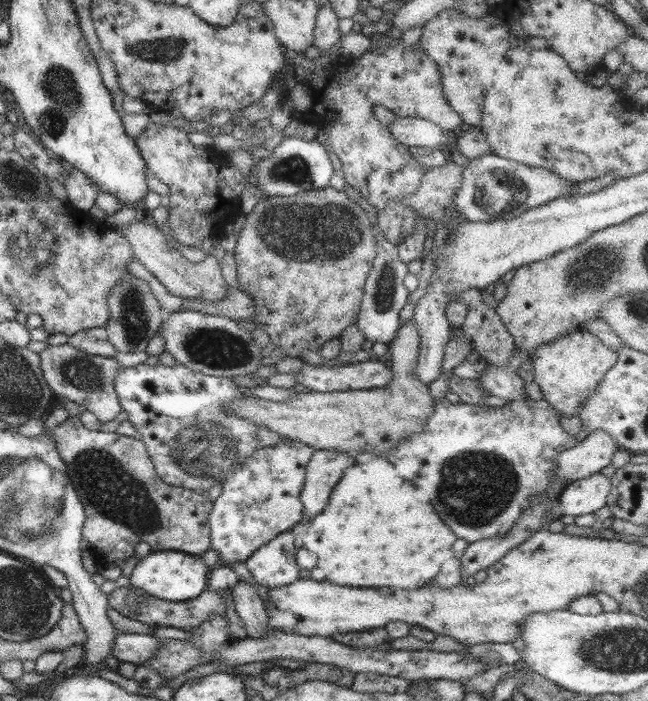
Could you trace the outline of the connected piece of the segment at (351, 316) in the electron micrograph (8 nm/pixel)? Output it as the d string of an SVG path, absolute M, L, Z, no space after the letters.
M330 185L294 196L261 197L253 210L244 215L233 257L239 288L253 300L253 324L270 337L269 350L280 348L290 358L300 358L302 352L319 353L325 342L337 338L348 325L357 322L364 285L376 258L371 220L344 191Z

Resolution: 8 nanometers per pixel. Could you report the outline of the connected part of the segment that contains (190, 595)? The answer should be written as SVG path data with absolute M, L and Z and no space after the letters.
M173 550L153 551L136 564L129 582L140 592L154 598L166 602L188 602L205 592L204 588L208 582L206 574L208 574L208 567L200 556Z

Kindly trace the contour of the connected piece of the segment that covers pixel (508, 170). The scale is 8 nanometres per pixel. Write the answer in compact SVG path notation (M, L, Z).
M490 153L469 159L469 165L461 168L460 186L452 195L452 202L466 221L513 219L531 208L568 196L572 185L545 168L526 166Z

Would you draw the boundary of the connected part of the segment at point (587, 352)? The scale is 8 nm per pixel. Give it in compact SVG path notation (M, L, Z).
M586 330L570 331L563 333L554 342L539 346L531 353L533 362L534 382L538 384L543 392L543 398L551 404L558 412L565 416L579 416L583 402L595 393L599 382L602 382L604 375L614 366L617 361L617 352L608 348L597 336Z

